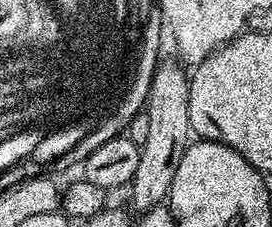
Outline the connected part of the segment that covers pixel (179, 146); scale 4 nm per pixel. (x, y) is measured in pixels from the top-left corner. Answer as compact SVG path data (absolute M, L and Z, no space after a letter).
M161 60L154 71L154 79L150 83L150 91L146 102L146 112L150 115L149 135L146 143L140 146L138 171L134 171L134 179L130 186L132 192L131 208L136 211L152 209L167 198L174 183L174 171L178 171L178 163L182 163L182 155L188 150L190 138L193 136L190 127L190 95L188 94L189 74L184 73L185 66L179 60Z

